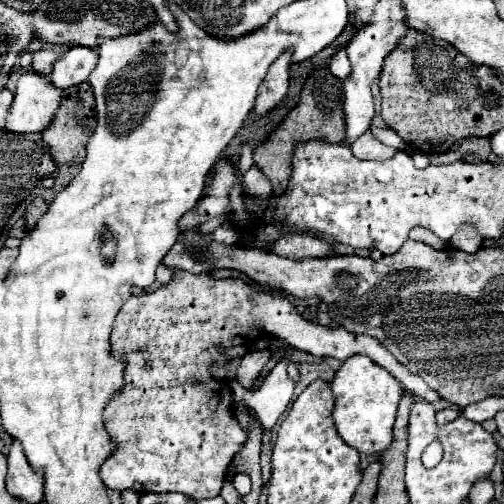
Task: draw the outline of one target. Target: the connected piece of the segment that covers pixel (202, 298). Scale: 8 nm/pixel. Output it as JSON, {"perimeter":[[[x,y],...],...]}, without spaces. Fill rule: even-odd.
{"perimeter":[[[176,270],[174,274],[174,280],[168,284],[168,286],[162,286],[158,288],[156,292],[148,294],[146,298],[130,298],[118,312],[116,320],[114,320],[114,326],[112,326],[112,354],[116,358],[122,358],[126,362],[126,368],[124,368],[124,388],[120,392],[114,394],[114,398],[106,404],[104,408],[104,424],[106,424],[106,432],[110,432],[110,440],[114,442],[114,452],[112,452],[112,460],[104,460],[102,466],[100,466],[100,478],[104,480],[104,484],[108,488],[116,488],[118,492],[130,488],[138,494],[146,494],[146,492],[182,492],[190,498],[212,498],[212,496],[218,496],[222,484],[224,484],[224,478],[226,478],[226,470],[234,458],[234,454],[244,446],[246,442],[246,430],[240,426],[240,422],[232,416],[232,406],[234,406],[234,400],[232,400],[232,392],[228,388],[225,380],[221,380],[213,377],[210,374],[210,364],[226,364],[226,358],[224,354],[220,354],[218,346],[238,346],[238,344],[246,344],[246,338],[248,340],[254,340],[260,336],[260,332],[266,332],[266,334],[272,334],[272,336],[280,336],[280,340],[284,340],[286,344],[298,348],[298,350],[304,350],[308,354],[314,354],[314,356],[332,356],[336,360],[346,360],[348,356],[354,356],[354,354],[364,354],[368,356],[374,364],[386,368],[394,378],[398,378],[402,382],[402,386],[412,392],[414,396],[420,396],[422,400],[426,402],[440,402],[440,394],[436,390],[432,390],[428,384],[424,384],[424,380],[416,374],[412,374],[404,364],[400,364],[376,338],[368,336],[368,334],[350,334],[346,332],[342,326],[336,326],[336,328],[330,328],[330,326],[320,326],[320,324],[314,324],[314,322],[308,322],[304,320],[296,308],[288,302],[288,298],[284,298],[280,292],[262,292],[262,290],[256,290],[252,286],[248,286],[244,280],[240,278],[222,278],[222,280],[214,280],[214,278],[208,278],[208,274],[200,274],[200,276],[194,276],[190,272],[184,272],[184,270]]]}

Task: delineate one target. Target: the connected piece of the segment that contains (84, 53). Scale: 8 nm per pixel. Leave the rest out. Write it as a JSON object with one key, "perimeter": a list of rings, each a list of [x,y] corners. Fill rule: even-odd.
{"perimeter":[[[72,46],[68,54],[56,60],[50,80],[58,88],[70,88],[80,82],[86,82],[94,64],[98,62],[98,52],[90,46]]]}

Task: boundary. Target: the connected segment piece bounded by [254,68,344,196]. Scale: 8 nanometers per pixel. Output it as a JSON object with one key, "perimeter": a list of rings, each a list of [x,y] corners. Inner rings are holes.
{"perimeter":[[[316,68],[306,78],[298,104],[288,112],[288,116],[280,122],[280,126],[264,140],[260,146],[254,148],[254,162],[256,166],[272,180],[274,194],[282,194],[286,190],[290,178],[290,162],[294,146],[300,140],[324,140],[324,142],[344,142],[342,132],[342,80],[328,72],[328,68]]]}

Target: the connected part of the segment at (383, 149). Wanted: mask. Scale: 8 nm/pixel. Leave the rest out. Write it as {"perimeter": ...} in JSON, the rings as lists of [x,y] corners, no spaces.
{"perimeter":[[[363,134],[351,145],[351,150],[356,158],[364,158],[364,160],[388,160],[396,154],[394,148],[390,148],[383,143],[371,143],[371,139],[367,138],[367,134]]]}

